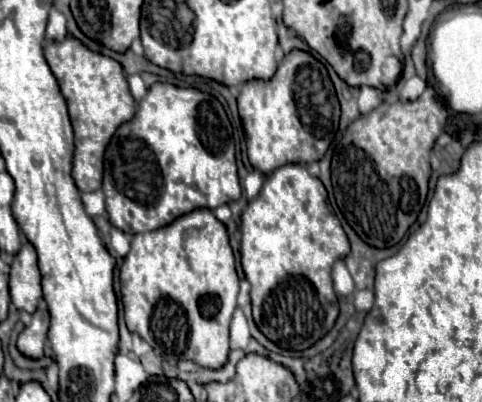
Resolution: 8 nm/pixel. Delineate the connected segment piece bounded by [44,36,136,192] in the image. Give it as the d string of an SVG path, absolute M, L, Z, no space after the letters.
M66 36L60 42L46 40L44 54L68 104L68 114L74 128L72 178L80 192L96 190L102 184L102 160L106 144L110 142L116 128L134 116L136 102L130 94L122 66L116 60L86 48L78 38Z

